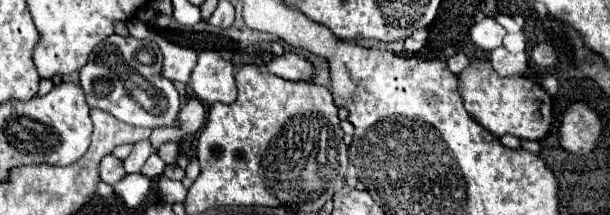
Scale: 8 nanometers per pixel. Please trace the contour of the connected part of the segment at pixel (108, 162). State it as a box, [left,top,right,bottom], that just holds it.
[100,155,126,185]

